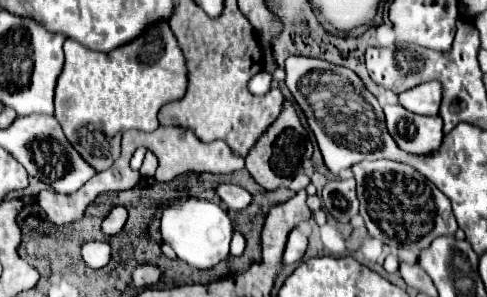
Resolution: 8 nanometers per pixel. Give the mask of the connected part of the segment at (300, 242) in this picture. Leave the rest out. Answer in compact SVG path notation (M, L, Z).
M294 229L288 237L288 245L284 251L284 265L300 261L306 253L306 247L308 247L308 237L300 229Z

